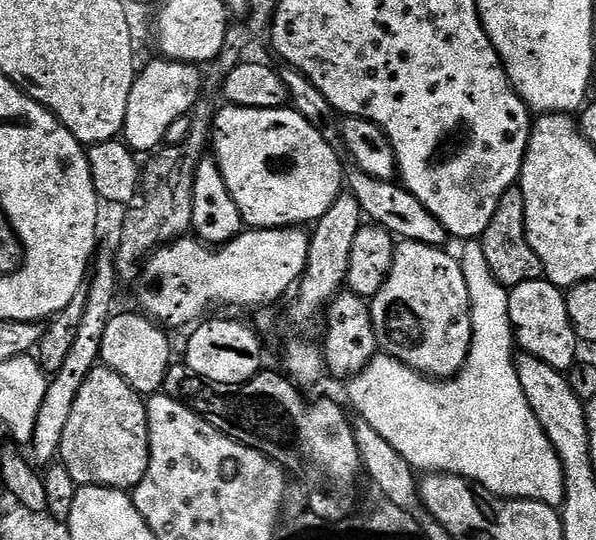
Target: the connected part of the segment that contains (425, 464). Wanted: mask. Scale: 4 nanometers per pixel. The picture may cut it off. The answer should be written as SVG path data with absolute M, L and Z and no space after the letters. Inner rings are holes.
M469 240L462 245L461 263L465 286L469 286L471 299L471 349L463 369L447 379L423 376L386 354L377 354L356 376L350 377L347 396L358 415L405 462L423 474L464 476L482 491L508 500L536 500L558 509L563 503L563 467L529 402L521 390L513 359L513 333L507 313L508 289L491 276L485 250L479 240Z

